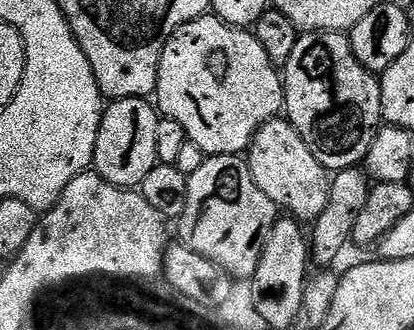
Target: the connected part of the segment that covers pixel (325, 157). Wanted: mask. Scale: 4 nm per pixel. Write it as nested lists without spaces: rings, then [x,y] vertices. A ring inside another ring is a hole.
[[[341,32],[302,33],[297,46],[293,46],[293,54],[289,54],[289,62],[282,68],[281,75],[283,77],[283,103],[286,119],[290,120],[291,125],[297,130],[297,134],[301,134],[301,138],[305,142],[305,146],[309,146],[313,158],[317,158],[317,162],[321,162],[321,166],[332,173],[340,172],[342,168],[354,168],[362,165],[363,160],[369,154],[369,146],[373,146],[373,138],[378,134],[381,127],[383,103],[381,102],[381,86],[379,85],[380,77],[369,71],[368,68],[361,66],[361,62],[357,62],[357,58],[351,49],[350,35]]]

